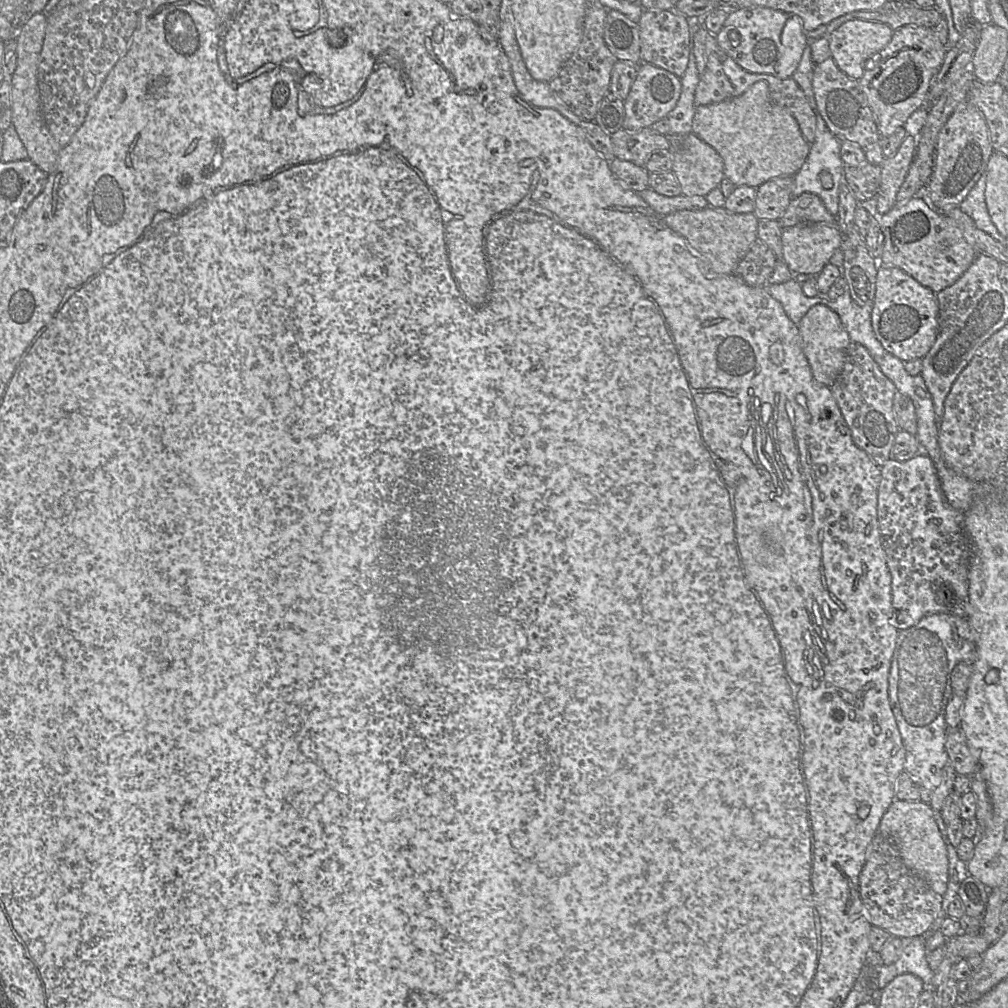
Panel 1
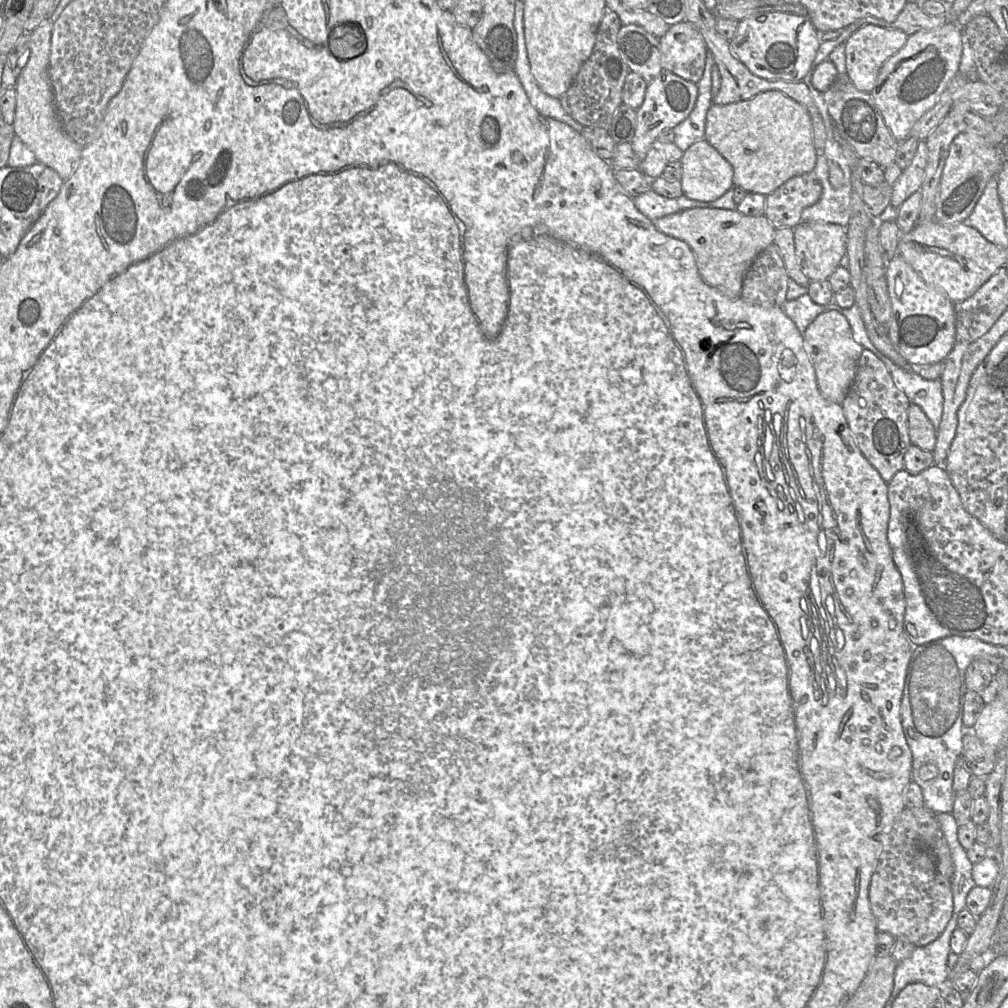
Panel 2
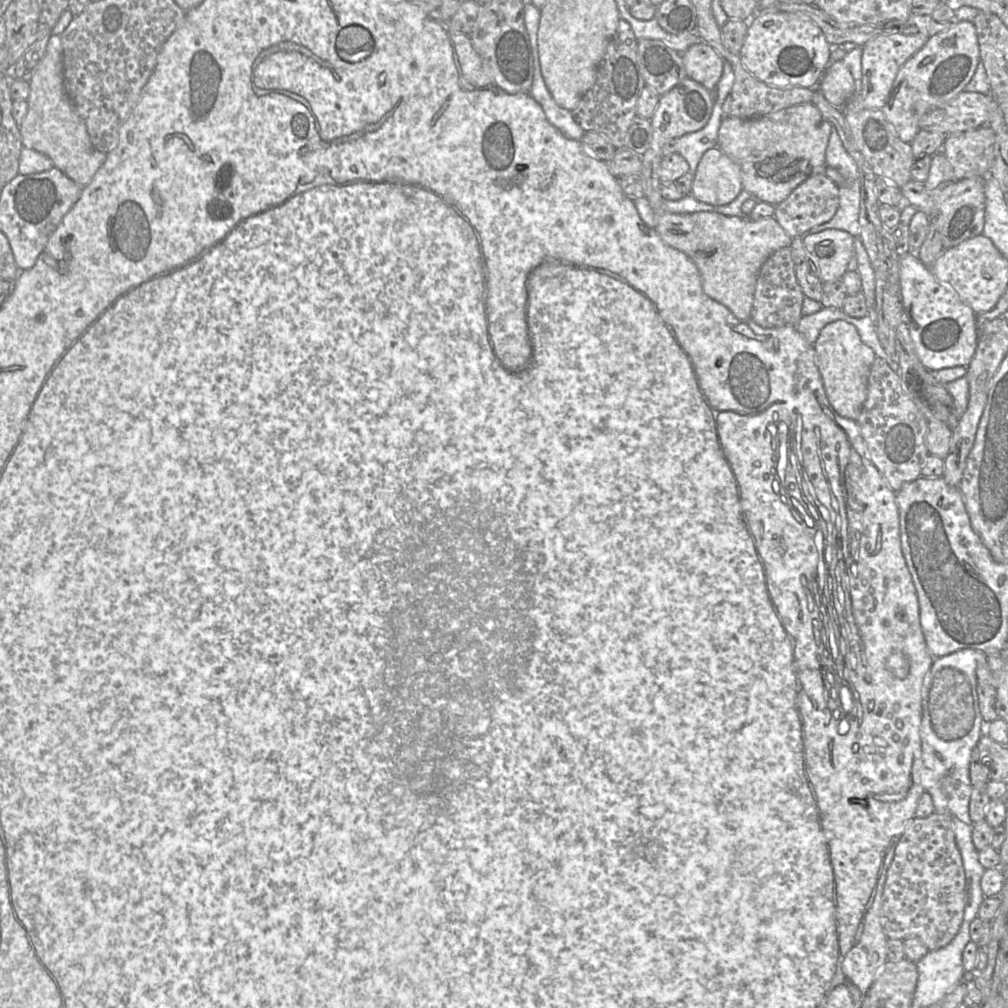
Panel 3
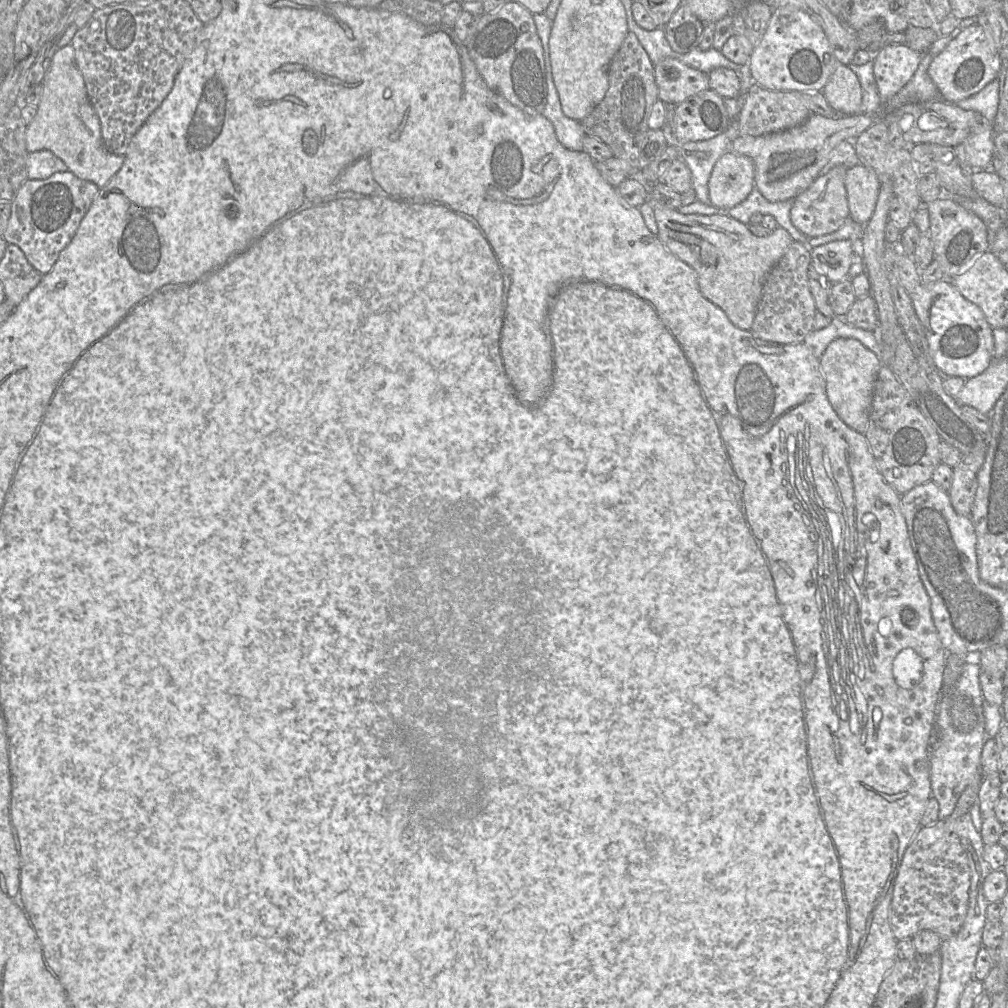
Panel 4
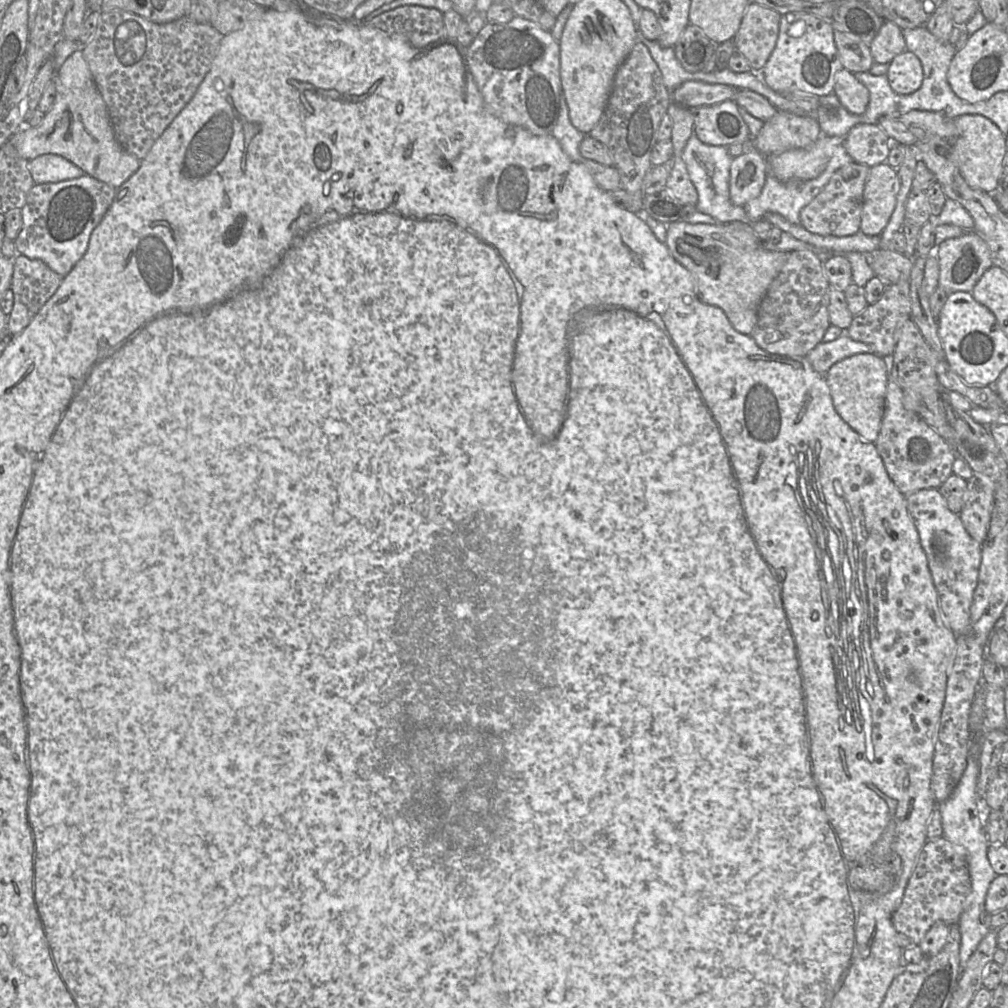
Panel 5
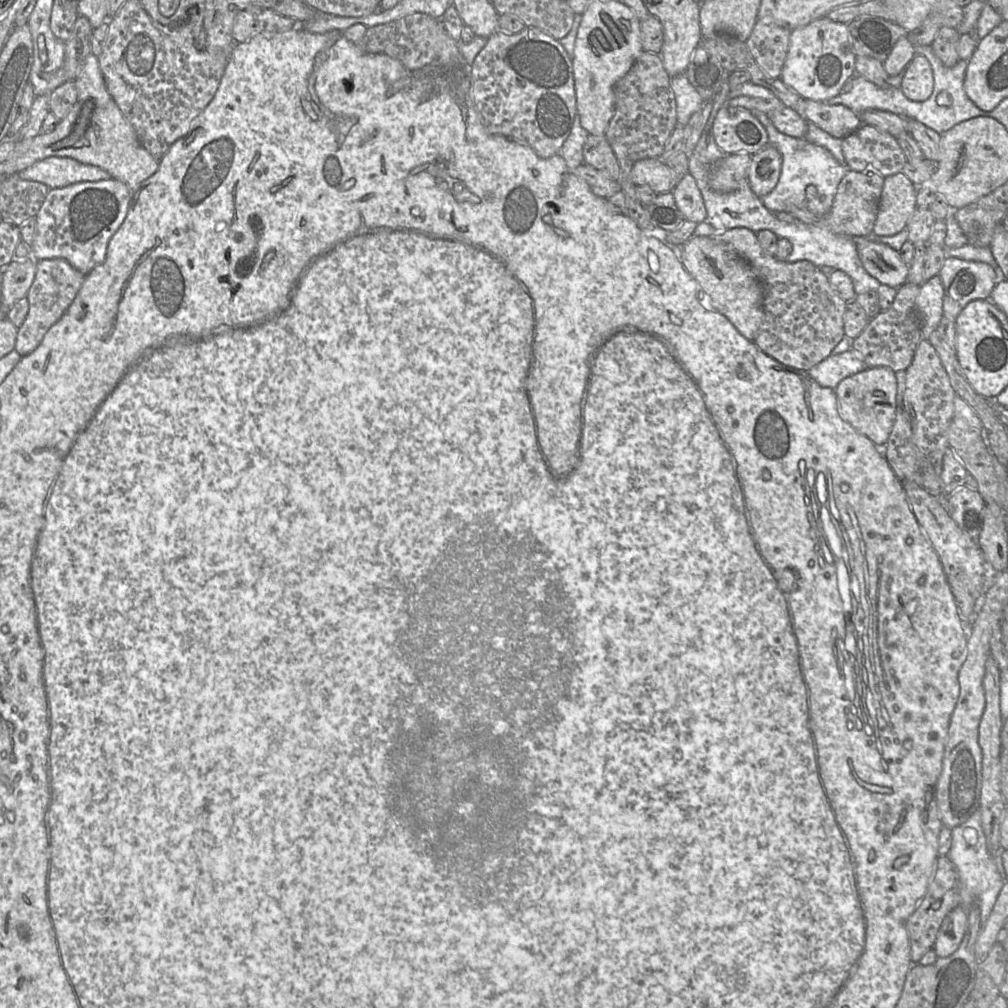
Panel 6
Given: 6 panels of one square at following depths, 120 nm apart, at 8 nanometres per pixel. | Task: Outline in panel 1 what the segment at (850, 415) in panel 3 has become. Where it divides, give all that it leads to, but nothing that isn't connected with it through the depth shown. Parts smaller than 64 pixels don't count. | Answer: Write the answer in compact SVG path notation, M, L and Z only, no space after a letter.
M816 304L808 310L797 326L802 350L814 380L829 389L842 371L846 351L851 343L839 315L825 305Z

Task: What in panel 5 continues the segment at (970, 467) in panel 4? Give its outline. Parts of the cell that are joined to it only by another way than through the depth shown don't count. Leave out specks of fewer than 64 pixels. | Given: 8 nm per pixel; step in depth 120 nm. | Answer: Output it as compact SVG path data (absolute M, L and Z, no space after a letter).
M975 471L966 481L965 502L959 517L970 536L981 544L987 536L995 504L994 483Z

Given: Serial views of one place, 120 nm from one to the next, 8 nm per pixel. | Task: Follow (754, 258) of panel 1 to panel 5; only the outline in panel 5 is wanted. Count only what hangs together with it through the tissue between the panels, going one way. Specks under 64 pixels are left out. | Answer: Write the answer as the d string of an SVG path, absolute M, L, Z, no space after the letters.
M811 250L791 252L759 304L757 322L750 336L770 354L807 357L823 341L827 329L832 325L828 312L829 289L830 282L816 253Z

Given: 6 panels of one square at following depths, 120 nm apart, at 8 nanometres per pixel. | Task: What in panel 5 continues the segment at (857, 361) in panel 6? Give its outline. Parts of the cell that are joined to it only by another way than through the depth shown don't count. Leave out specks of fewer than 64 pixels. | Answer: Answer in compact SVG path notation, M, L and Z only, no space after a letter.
M844 332L835 340L819 343L808 353L807 361L815 371L825 375L837 362L859 353L873 353L873 349Z

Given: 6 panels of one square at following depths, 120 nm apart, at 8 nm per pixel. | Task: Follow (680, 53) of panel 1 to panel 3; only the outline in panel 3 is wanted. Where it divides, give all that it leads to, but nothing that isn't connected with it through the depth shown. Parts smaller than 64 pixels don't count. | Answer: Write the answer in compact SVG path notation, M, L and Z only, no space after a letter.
M700 42L681 54L687 77L713 91L723 74L724 60L720 54Z

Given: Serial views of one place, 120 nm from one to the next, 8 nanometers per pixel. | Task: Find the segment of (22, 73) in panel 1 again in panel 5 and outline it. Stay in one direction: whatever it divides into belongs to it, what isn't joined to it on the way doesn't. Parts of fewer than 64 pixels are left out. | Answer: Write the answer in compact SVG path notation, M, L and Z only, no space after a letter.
M81 49L72 53L56 70L53 81L55 100L40 125L23 126L9 140L28 161L44 154L57 154L81 168L85 175L119 188L137 172L141 160L123 150L117 142L106 104Z

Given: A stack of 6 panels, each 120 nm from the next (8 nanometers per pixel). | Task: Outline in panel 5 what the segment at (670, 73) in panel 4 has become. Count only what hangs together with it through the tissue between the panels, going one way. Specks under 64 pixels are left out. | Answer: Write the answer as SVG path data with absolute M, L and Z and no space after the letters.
M688 80L671 92L671 101L688 108L734 101L737 88L724 84Z

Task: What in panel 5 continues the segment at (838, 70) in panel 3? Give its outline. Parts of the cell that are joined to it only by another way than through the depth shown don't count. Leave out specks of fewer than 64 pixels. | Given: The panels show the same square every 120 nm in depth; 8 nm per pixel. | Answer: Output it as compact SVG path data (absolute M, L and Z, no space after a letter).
M844 67L835 74L833 93L838 97L841 105L853 114L865 112L869 103L867 88Z

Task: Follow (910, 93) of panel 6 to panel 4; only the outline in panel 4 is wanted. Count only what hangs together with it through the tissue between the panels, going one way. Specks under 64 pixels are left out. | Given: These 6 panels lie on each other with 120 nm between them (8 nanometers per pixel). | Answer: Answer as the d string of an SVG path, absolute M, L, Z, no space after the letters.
M885 44L872 61L878 93L885 103L913 78L921 55L906 44Z

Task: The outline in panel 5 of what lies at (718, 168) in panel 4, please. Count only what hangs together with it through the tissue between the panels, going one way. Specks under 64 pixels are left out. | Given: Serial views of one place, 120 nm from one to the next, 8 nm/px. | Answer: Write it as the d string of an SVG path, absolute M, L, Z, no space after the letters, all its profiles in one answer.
M753 147L732 159L730 166L730 200L744 206L761 193L768 174L768 161Z

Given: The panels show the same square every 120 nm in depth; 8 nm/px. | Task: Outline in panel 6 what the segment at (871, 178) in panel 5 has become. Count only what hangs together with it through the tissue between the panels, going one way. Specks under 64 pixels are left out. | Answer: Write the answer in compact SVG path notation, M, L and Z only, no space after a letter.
M903 172L885 177L873 232L878 236L901 232L916 208L916 187L912 181Z

